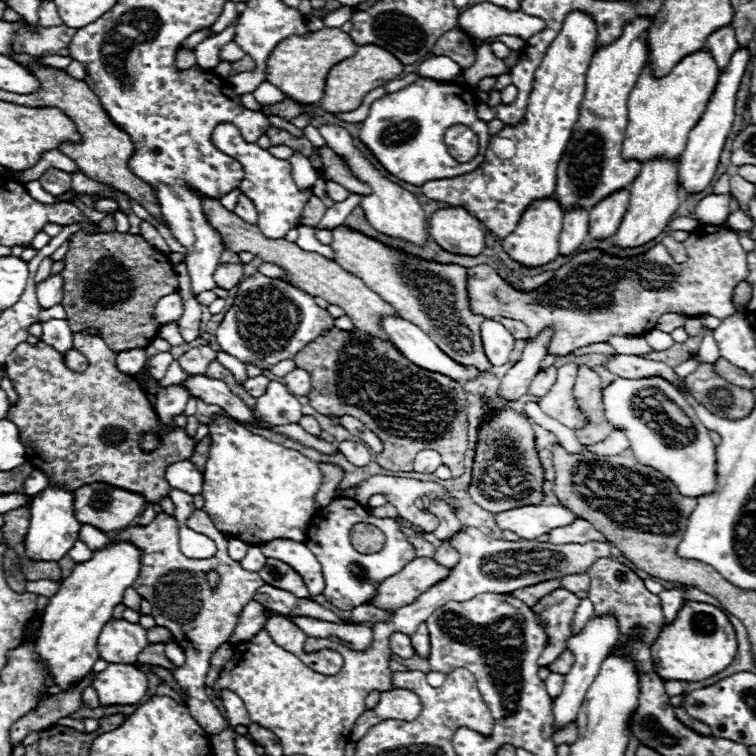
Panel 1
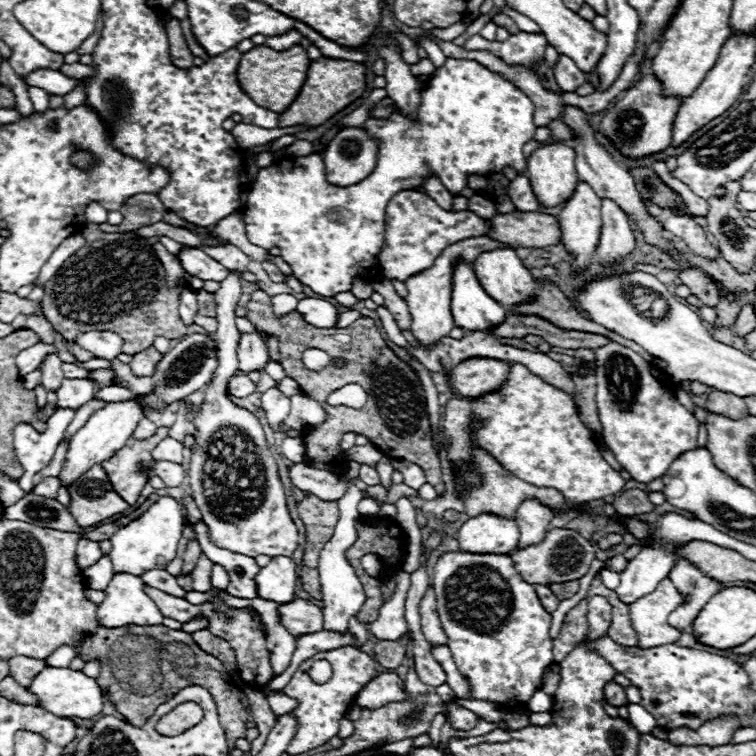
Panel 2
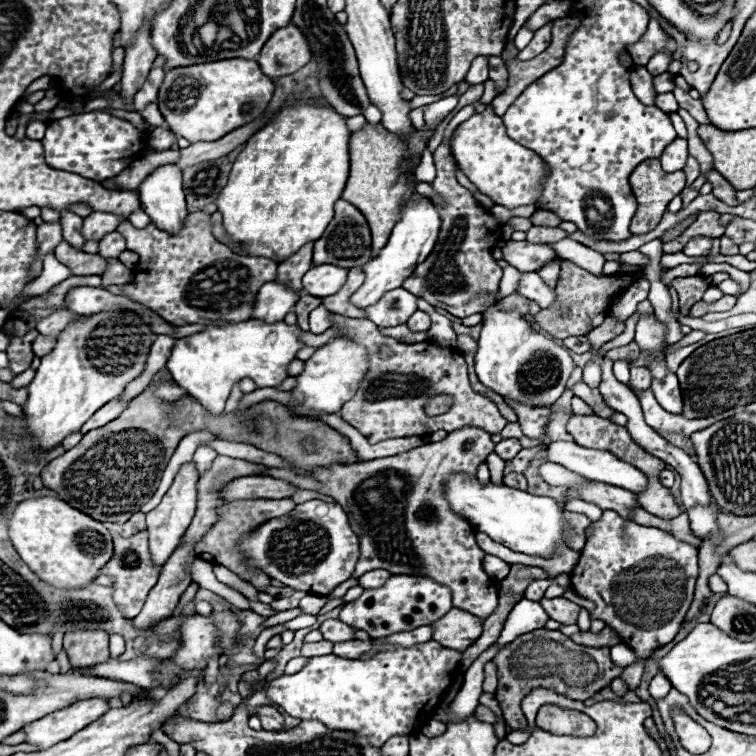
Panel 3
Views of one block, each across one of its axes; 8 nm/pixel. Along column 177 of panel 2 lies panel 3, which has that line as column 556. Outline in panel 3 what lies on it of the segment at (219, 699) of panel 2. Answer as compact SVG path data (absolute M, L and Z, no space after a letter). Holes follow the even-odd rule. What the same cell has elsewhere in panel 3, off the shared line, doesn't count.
M540 628L536 632L518 636L516 640L512 640L512 644L506 644L492 658L492 662L498 668L496 700L500 702L506 726L510 730L526 728L526 718L520 710L520 702L524 700L524 696L528 696L528 692L532 692L532 688L552 688L554 692L560 692L562 696L568 696L572 700L586 700L592 698L596 692L600 692L604 686L608 686L624 670L622 666L616 666L610 660L608 646L604 648L582 646L572 642L560 630L548 628ZM516 648L520 648L520 656L512 656Z

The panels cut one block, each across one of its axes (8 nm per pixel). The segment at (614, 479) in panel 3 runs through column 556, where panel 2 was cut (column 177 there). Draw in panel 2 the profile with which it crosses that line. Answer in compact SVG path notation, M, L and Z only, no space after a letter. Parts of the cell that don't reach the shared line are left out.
M164 438L154 450L152 450L152 458L158 462L158 460L168 460L168 462L176 462L180 464L182 462L182 452L184 452L184 446L174 440L174 438Z

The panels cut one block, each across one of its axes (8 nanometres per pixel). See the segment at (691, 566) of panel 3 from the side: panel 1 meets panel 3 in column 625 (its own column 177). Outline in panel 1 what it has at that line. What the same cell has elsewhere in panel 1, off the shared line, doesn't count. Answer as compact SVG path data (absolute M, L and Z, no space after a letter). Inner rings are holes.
M194 510L192 516L186 520L186 526L192 528L194 532L206 534L216 542L218 552L214 558L206 558L206 560L186 558L178 546L178 520L174 516L168 516L166 512L158 512L148 526L126 528L118 538L130 540L144 550L140 578L136 580L136 584L132 584L132 588L152 604L152 616L156 618L156 624L172 630L174 642L184 650L186 662L172 676L186 692L188 696L186 706L192 712L192 716L210 736L216 736L228 728L228 722L206 694L204 680L206 680L208 664L212 654L230 640L238 624L238 618L242 614L242 608L252 600L252 596L264 584L264 580L260 580L258 572L244 570L240 562L234 562L228 556L226 552L228 540L214 528L214 524L210 522L204 510ZM208 570L216 570L222 576L222 582L216 592L212 592L210 586L206 584L204 576Z

